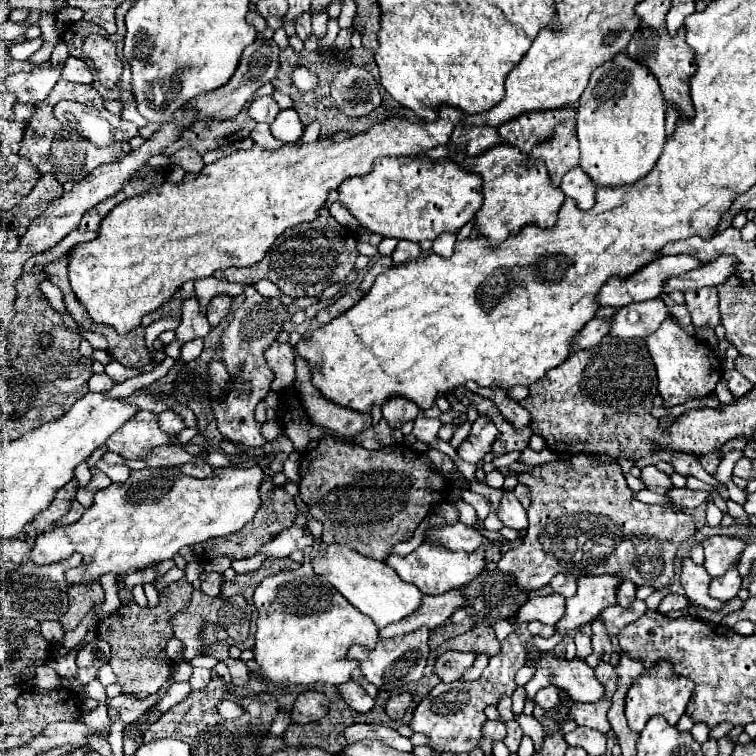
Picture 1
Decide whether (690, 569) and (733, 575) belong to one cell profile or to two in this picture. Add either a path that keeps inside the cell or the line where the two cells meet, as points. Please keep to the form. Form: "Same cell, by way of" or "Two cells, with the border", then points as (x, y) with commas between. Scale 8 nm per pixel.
Two cells, with the border (712, 578), (708, 590), (709, 595), (713, 599), (718, 599), (718, 602), (724, 604)

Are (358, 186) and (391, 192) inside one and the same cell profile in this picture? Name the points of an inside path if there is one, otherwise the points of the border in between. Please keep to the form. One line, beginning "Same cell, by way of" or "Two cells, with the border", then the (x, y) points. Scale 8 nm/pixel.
Same cell, by way of (364, 199)

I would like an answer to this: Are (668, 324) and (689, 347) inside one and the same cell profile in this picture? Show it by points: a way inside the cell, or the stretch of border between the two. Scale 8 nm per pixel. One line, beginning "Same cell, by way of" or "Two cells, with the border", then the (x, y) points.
Same cell, by way of (681, 335)

